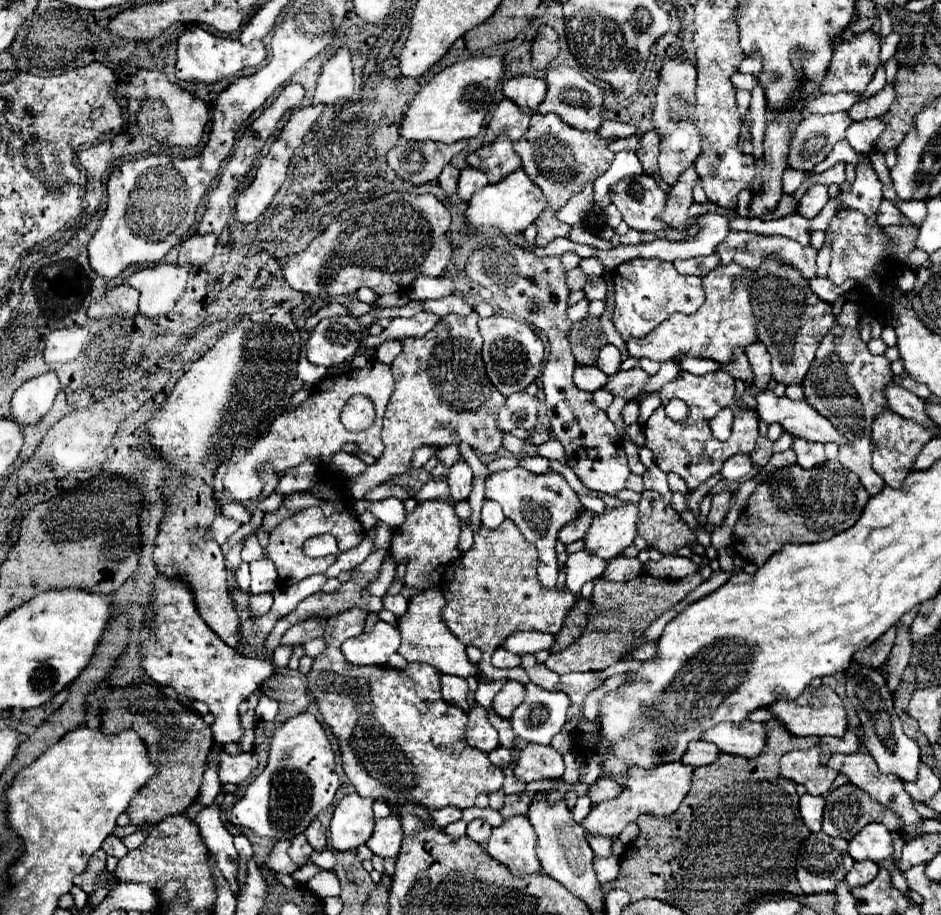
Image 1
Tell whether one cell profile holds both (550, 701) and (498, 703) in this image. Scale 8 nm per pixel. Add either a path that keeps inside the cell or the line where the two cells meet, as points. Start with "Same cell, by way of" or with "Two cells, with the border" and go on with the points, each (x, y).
Two cells, with the border (511, 719), (513, 712), (523, 703), (523, 700), (525, 700), (525, 685)

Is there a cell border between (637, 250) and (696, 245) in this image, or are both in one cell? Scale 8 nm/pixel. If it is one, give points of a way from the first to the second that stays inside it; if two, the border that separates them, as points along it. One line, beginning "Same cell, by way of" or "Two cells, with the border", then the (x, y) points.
Same cell, by way of (666, 250)

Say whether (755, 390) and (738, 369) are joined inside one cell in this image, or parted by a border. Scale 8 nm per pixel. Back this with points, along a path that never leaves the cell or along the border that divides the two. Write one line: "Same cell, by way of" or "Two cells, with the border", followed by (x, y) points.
Two cells, with the border (743, 350), (745, 356), (747, 356), (753, 373), (753, 379), (751, 381), (746, 381), (745, 383)

